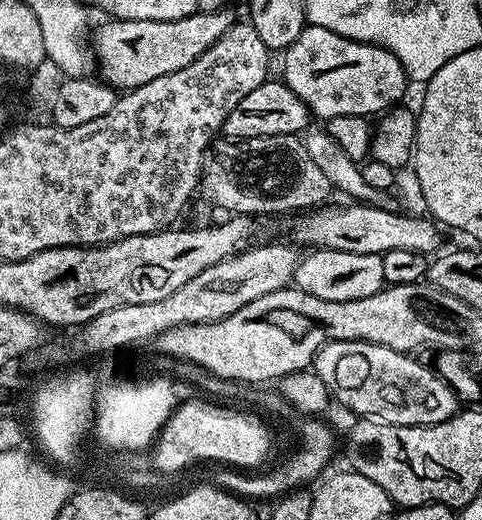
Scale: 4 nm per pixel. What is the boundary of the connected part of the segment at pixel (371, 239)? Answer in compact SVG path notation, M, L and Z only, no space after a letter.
M364 204L333 205L314 208L308 211L307 215L298 217L301 219L293 226L294 239L292 238L292 241L302 247L309 246L305 248L355 252L356 254L383 255L395 248L407 248L407 252L419 252L426 256L432 255L441 242L440 236L437 235L438 227L428 217L425 217L426 219L412 218L408 212L396 214L378 206Z

